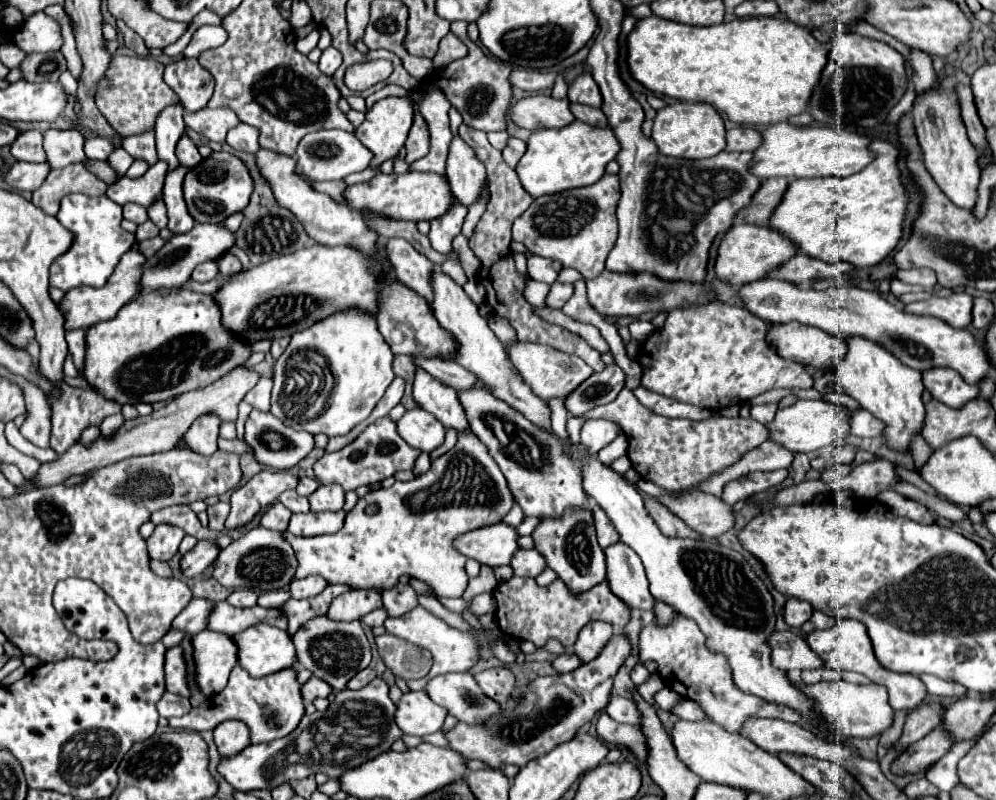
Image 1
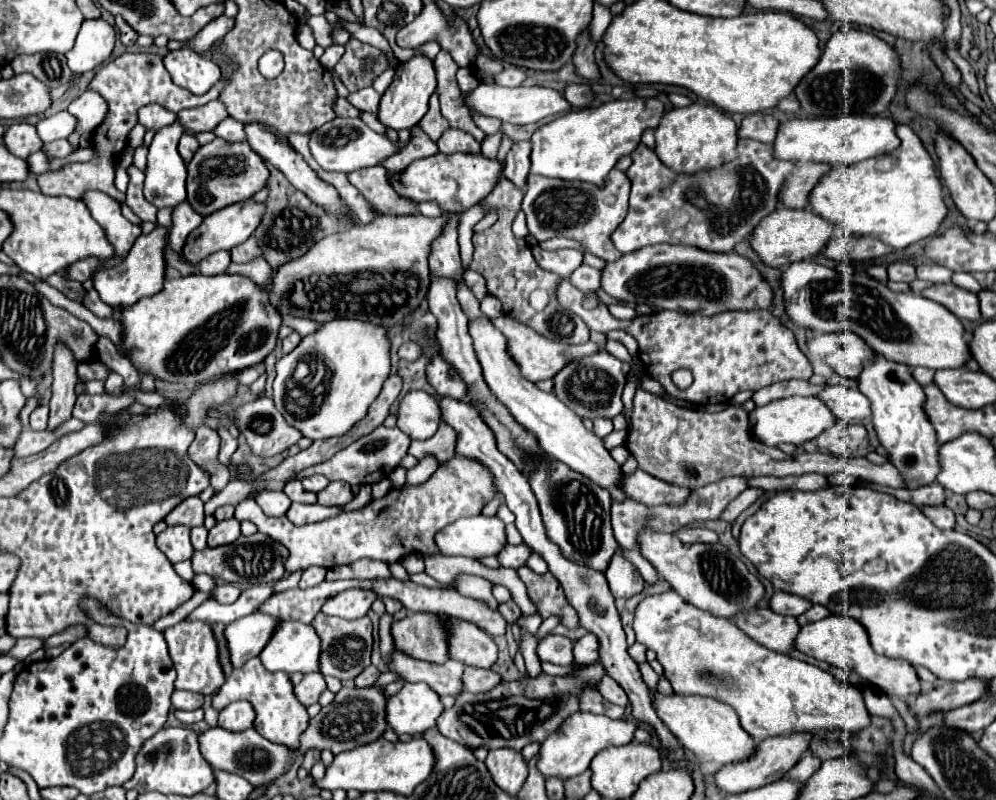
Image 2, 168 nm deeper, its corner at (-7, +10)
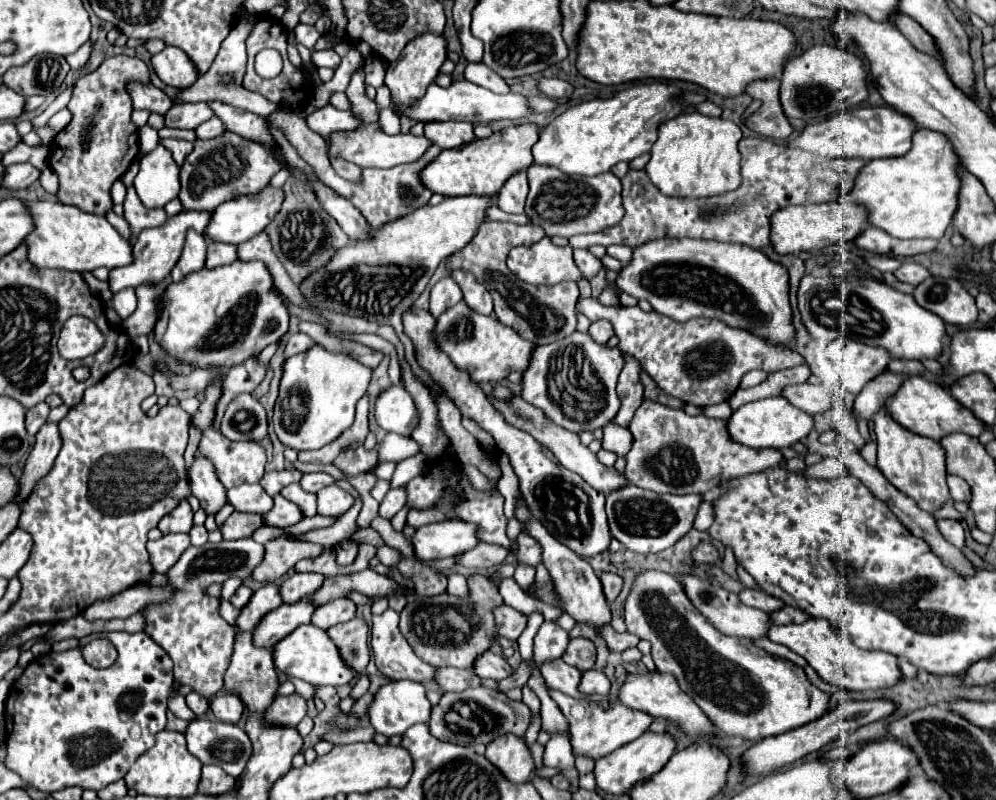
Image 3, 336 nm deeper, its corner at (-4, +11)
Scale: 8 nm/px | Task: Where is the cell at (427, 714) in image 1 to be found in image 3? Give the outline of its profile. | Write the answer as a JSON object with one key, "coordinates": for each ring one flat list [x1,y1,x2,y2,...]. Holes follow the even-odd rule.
{"coordinates":[[397,680,397,682,389,682,389,684,381,686,373,694,373,702,369,704,367,716,369,716,369,722,375,728,375,732,385,734,385,736,395,736,395,734,401,736,413,724,429,722,429,712,431,712,431,704,425,698,425,686,421,682,413,682,413,680]]}

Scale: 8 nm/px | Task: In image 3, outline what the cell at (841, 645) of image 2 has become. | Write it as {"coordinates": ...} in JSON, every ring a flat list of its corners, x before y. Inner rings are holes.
{"coordinates":[[809,618,803,624,787,624,787,626,771,626,767,630,767,638,791,648,795,654,803,656,809,666,815,668,815,672,829,684,835,684,845,690,873,690,883,686,893,686,899,682,901,672,897,666,897,658,889,652,881,650,861,650,851,640,845,640,837,636,827,620,821,618]]}

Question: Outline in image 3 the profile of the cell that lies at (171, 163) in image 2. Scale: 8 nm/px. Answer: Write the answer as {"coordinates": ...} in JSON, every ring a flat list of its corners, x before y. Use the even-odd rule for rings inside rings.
{"coordinates":[[157,146,153,152,145,154,139,160,139,174,135,176,133,186,145,208,163,208,167,202,171,202,179,194,179,166,169,156,169,152,165,152,165,148]]}

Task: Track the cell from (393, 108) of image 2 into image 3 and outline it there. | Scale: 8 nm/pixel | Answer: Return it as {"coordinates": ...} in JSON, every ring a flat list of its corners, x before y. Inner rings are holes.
{"coordinates":[[423,32,417,38,413,38,401,52,399,60,393,62,387,70,385,76,385,84,389,86,391,94,393,94,393,102,395,104,411,104,411,100,421,98,425,88,437,78,441,64,447,58,447,40,443,34,435,34,435,32]]}

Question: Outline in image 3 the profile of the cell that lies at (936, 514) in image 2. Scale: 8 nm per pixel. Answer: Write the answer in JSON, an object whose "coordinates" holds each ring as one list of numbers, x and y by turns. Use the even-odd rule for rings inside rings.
{"coordinates":[[937,520,937,524,939,524,941,534,945,536,945,540,955,544,957,548,965,546,965,530,959,522,955,522,955,520]]}

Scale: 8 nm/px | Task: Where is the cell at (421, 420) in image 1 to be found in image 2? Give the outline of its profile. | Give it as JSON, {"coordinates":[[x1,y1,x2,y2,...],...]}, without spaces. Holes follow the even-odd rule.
{"coordinates":[[410,391,398,409,398,427,410,439,430,439,442,421,438,401,426,391]]}

